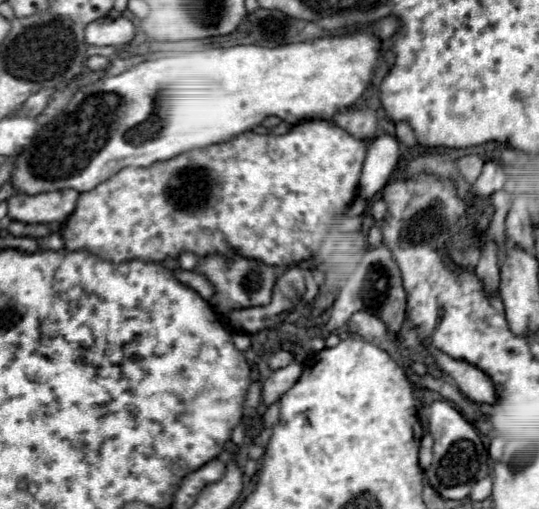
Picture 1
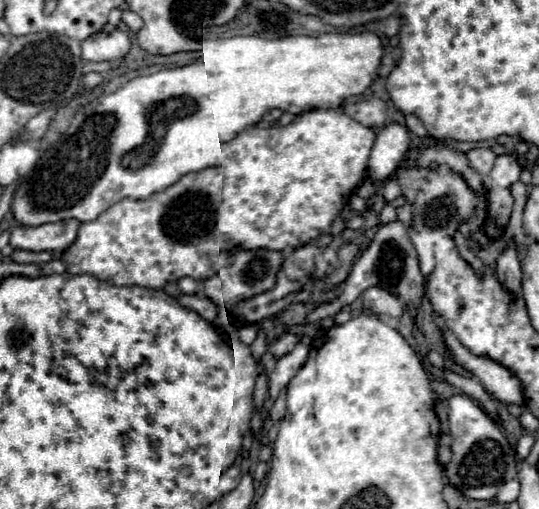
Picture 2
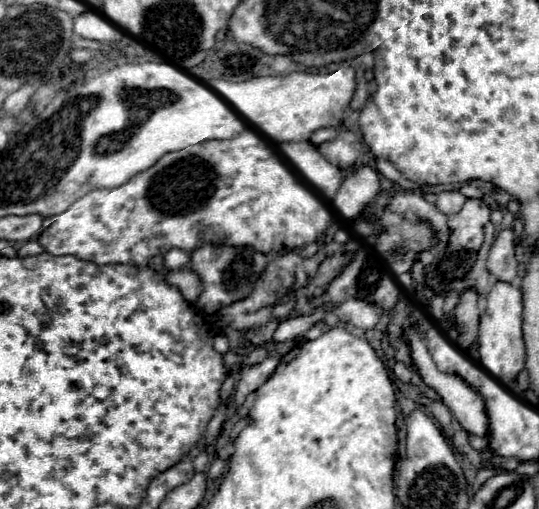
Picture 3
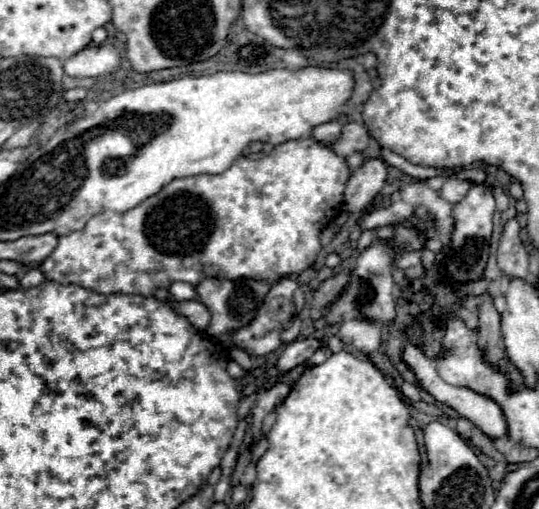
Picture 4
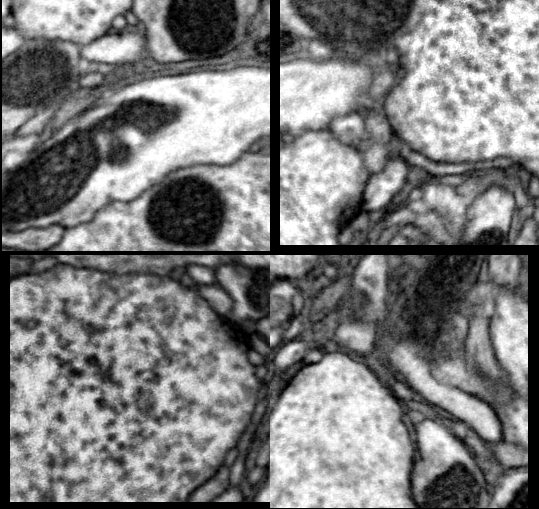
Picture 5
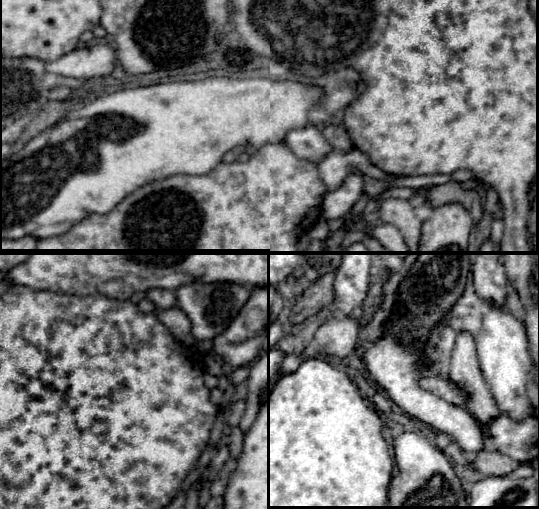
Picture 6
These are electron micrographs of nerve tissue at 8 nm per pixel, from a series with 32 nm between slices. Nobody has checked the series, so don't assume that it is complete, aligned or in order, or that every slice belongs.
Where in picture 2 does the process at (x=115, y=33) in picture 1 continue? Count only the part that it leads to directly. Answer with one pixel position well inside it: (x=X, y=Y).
(x=105, y=47)

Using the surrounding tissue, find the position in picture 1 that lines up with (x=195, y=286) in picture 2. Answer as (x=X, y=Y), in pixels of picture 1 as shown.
(x=196, y=261)

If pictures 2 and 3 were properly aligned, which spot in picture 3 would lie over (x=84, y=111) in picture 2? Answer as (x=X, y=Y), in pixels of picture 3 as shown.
(x=67, y=89)

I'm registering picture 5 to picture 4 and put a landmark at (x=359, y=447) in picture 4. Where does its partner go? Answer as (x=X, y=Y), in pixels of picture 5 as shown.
(x=352, y=437)

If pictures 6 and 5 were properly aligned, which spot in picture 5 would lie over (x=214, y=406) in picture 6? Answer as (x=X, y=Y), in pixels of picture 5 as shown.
(x=260, y=382)

